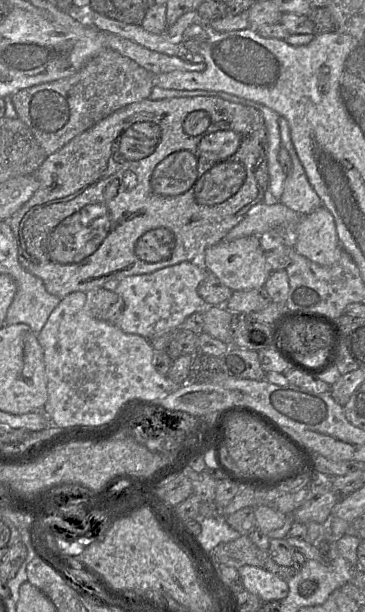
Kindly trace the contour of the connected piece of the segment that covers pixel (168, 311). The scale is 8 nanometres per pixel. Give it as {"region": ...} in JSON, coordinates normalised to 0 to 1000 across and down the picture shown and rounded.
{"region":[[[504,426],[433,440],[416,446],[359,449],[307,469],[340,492],[334,513],[315,531],[345,544],[386,547],[403,554],[493,536],[504,523],[534,510],[559,510],[570,498],[542,479],[567,440],[540,428]]]}

